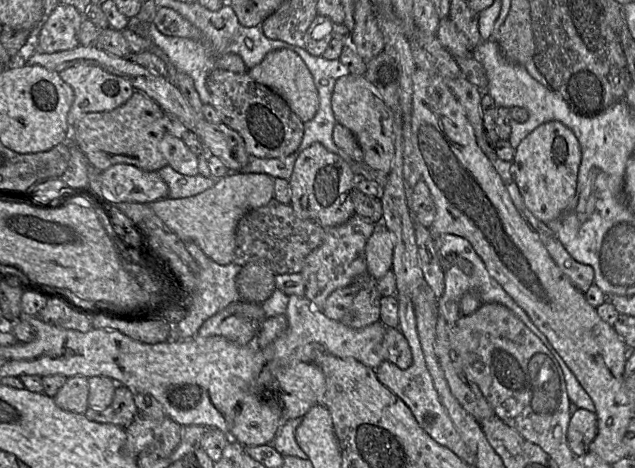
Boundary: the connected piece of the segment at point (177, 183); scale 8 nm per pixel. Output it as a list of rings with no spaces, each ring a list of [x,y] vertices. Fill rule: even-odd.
[[[205,156],[198,157],[198,175],[186,176],[166,165],[157,173],[168,185],[169,193],[167,198],[181,199],[198,195],[213,187],[219,179],[210,178],[211,173],[208,160]]]

